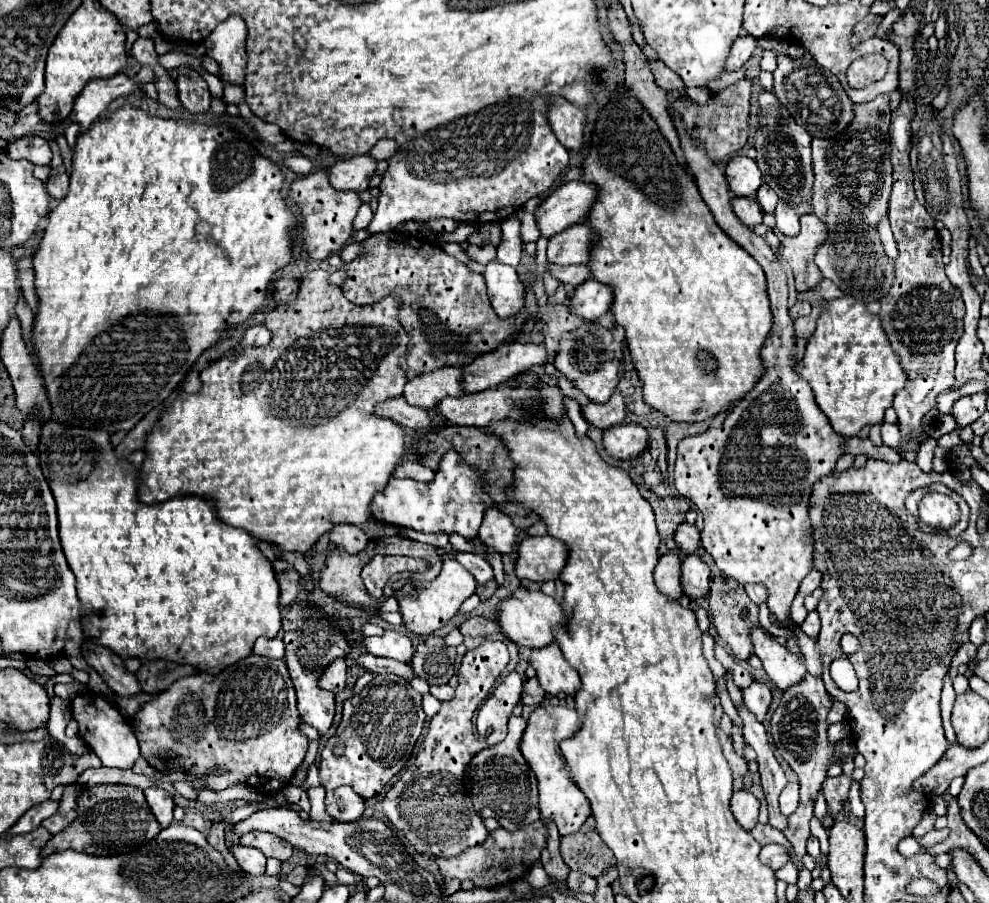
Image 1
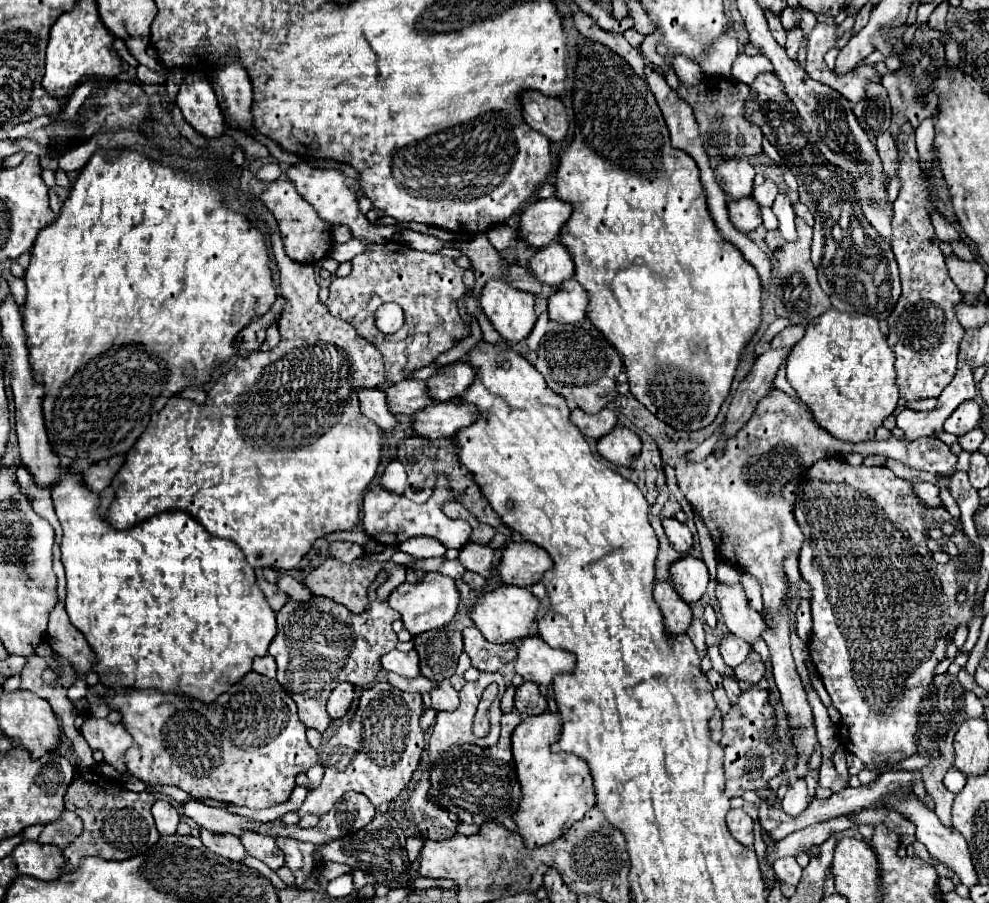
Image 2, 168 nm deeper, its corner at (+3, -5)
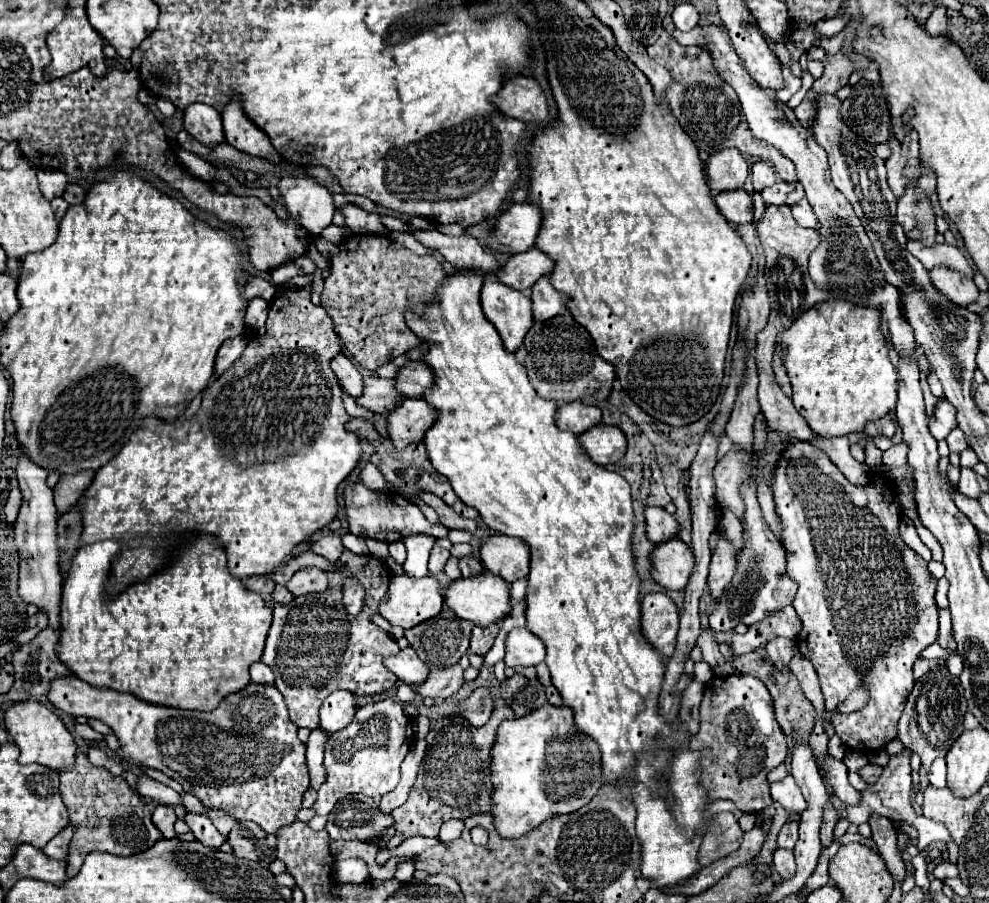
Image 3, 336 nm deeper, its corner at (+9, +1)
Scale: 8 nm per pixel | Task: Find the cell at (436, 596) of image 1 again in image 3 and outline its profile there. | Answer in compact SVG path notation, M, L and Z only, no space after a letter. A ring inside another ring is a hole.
M395 575L389 583L387 595L383 595L383 601L379 603L379 615L383 619L387 619L391 625L397 625L403 629L411 629L411 627L435 617L441 609L443 609L443 589L441 589L439 581L431 575L427 575L423 579Z

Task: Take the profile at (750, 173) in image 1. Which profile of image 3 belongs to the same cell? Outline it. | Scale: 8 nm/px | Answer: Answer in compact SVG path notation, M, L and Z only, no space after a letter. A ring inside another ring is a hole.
M723 149L705 161L707 183L713 191L733 191L743 187L749 165L737 149Z

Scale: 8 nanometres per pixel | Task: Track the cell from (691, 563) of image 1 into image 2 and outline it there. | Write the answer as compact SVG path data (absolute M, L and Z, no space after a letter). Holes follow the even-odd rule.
M685 555L679 561L675 561L669 571L671 571L671 583L683 601L693 603L701 599L709 583L709 573L701 559Z

